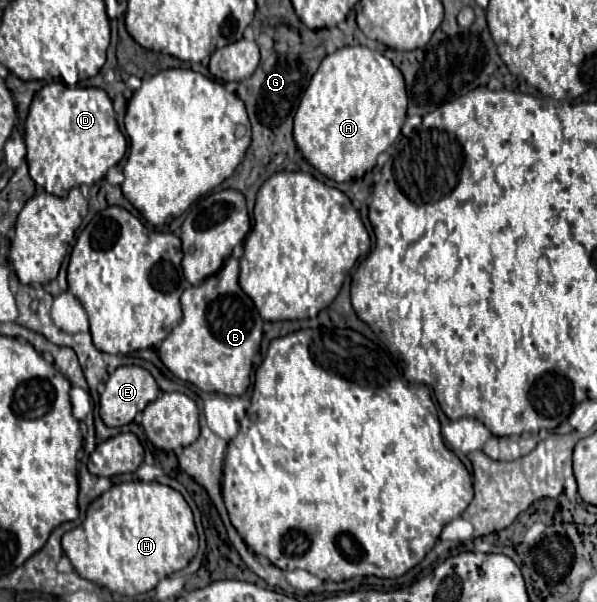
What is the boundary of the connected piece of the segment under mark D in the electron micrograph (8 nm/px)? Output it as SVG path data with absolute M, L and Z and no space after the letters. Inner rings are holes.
M46 84L30 104L24 138L32 180L56 196L66 196L74 186L92 186L126 154L126 138L116 124L112 100L102 88Z

